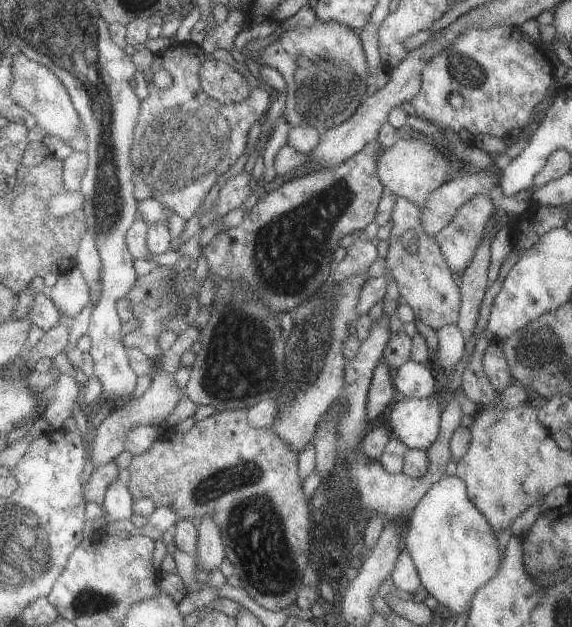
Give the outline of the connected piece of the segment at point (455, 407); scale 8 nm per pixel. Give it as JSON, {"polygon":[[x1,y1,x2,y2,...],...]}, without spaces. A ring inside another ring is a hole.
{"polygon":[[451,399,443,413,441,413,441,425,439,425,439,435,435,439,435,443,425,451,427,453,427,459,429,459,429,469,423,477,419,479,411,479,407,477,403,471,399,475,391,475,387,473,379,463,375,461,365,461,365,457,357,457,355,463,351,463,347,467,349,471,349,479,353,481,353,487,355,487,355,493,359,497,357,505,361,509,369,509,371,513,379,513,383,515,387,521,395,521,399,525,405,527,405,521,409,519,411,511,415,509,415,505,419,503,419,499,427,493,427,489,437,483,443,475,445,475,445,465,451,461,451,449,449,449,449,441,451,441,451,435,459,425,459,419,461,419,461,405,457,399]]}

